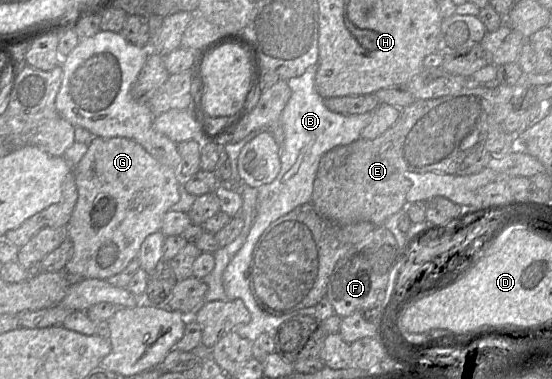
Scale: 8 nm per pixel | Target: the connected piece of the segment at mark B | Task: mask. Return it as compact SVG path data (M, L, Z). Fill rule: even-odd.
M314 64L302 75L287 80L291 96L281 113L281 127L285 140L280 155L280 171L272 182L258 188L257 212L253 224L243 246L233 256L223 273L223 286L227 298L241 299L250 311L250 322L236 328L236 333L251 342L263 333L267 333L274 339L277 328L289 317L315 316L315 307L301 308L286 315L273 315L274 312L266 311L259 306L249 290L253 282L253 275L250 272L252 253L257 240L272 222L296 207L311 202L313 183L322 156L335 147L348 145L358 140L362 130L372 118L372 112L342 114L329 110L324 104L324 98L319 95L315 87L317 69L318 65Z

